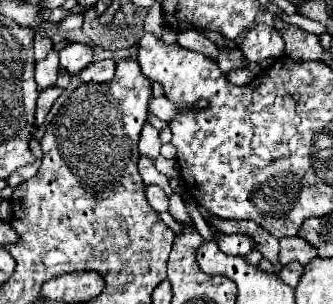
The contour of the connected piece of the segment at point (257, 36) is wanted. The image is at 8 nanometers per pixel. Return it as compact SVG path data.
M260 23L246 33L244 41L240 43L240 49L248 61L260 63L270 57L282 57L284 39L278 35L274 27Z

